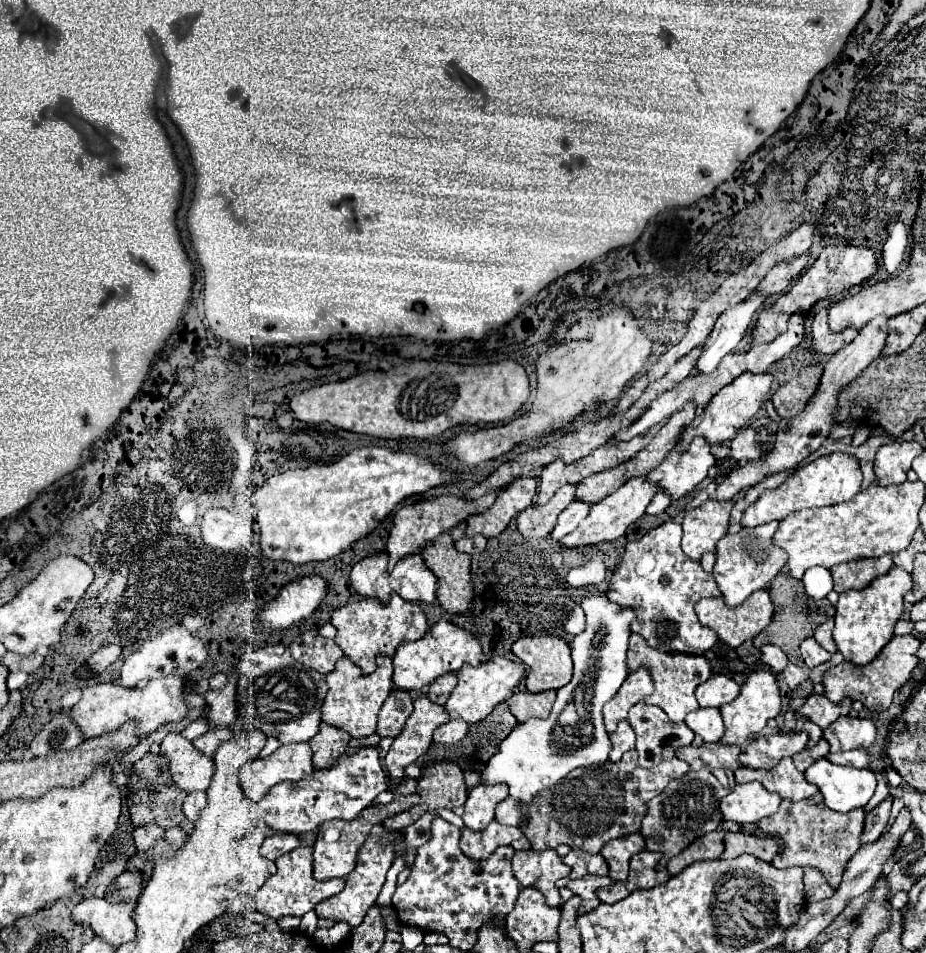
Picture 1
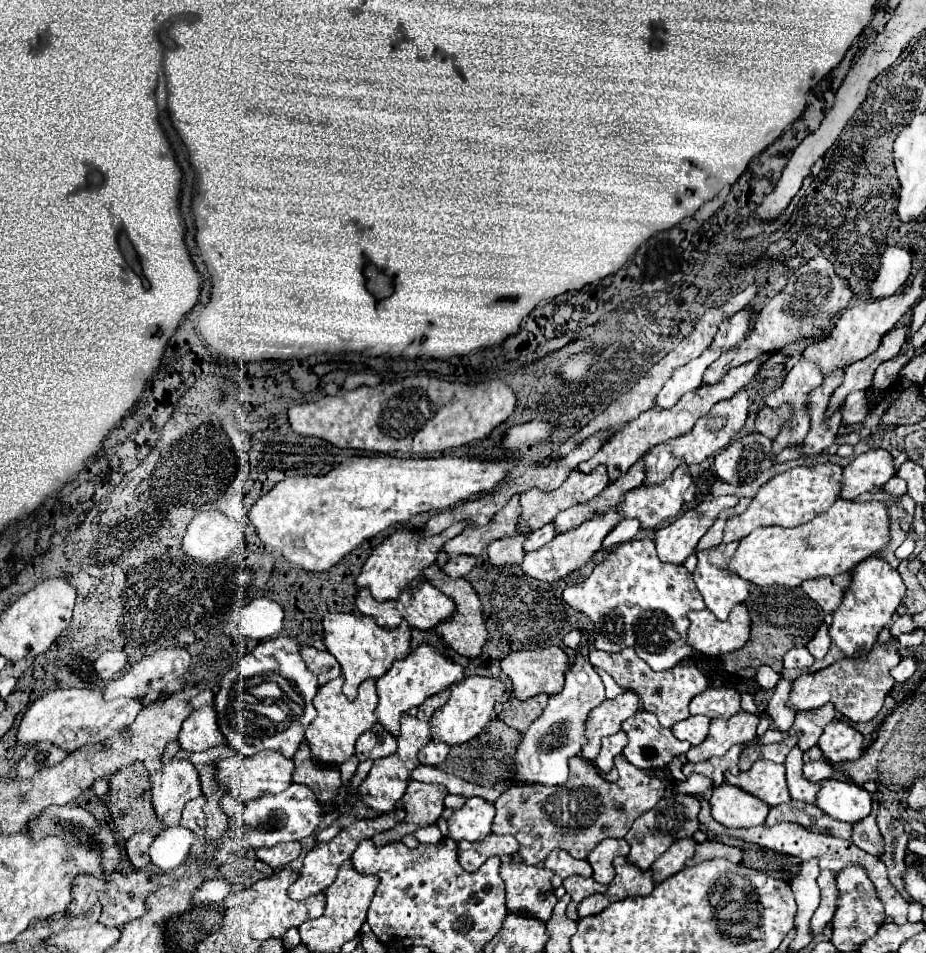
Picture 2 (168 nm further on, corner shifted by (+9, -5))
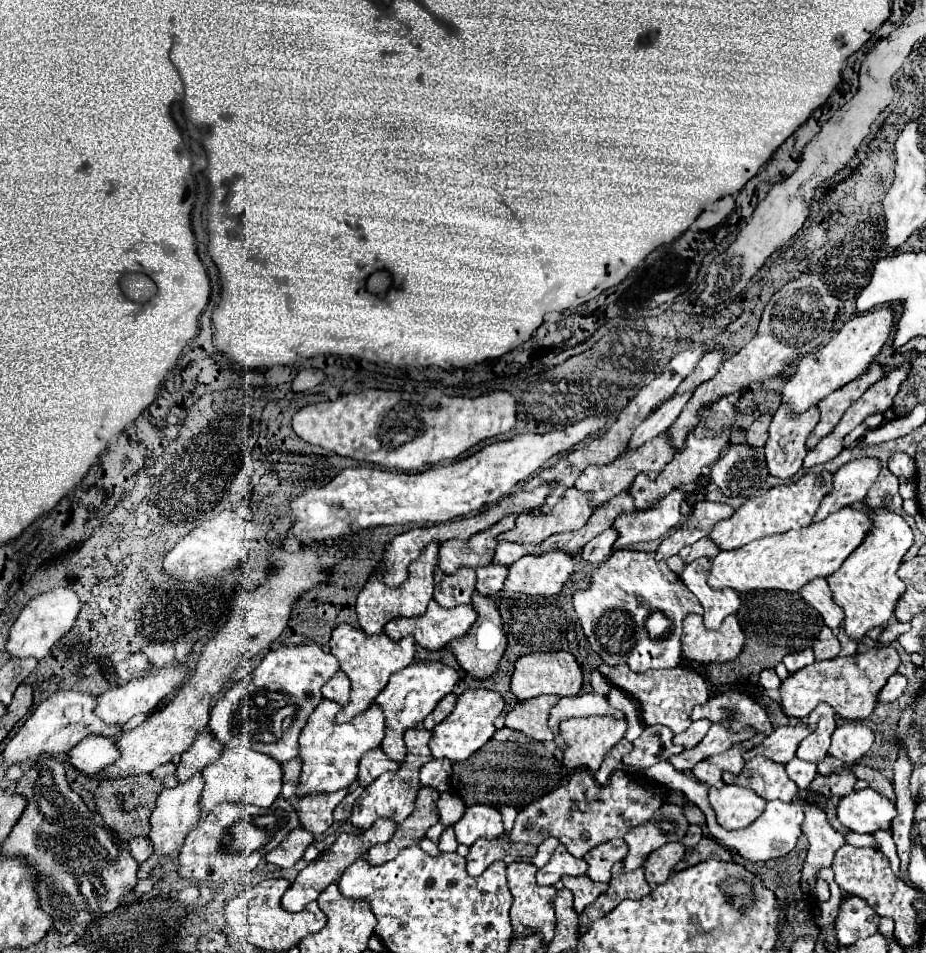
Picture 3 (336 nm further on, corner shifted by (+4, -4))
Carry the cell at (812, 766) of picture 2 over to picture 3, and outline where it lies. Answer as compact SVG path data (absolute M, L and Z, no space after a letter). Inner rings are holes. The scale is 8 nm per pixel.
M797 757L791 759L785 765L785 769L787 769L787 775L797 783L799 789L807 789L817 775L817 765L815 763L807 763L807 761L801 761Z

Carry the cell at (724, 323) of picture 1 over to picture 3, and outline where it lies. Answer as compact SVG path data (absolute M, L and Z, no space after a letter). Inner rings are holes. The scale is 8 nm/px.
M693 389L685 391L685 393L677 393L671 399L667 399L659 409L655 409L631 435L629 441L629 449L635 449L639 445L643 445L645 441L661 435L663 431L669 429L669 425L679 417L681 409L685 407L685 403L689 401L689 397L693 395Z

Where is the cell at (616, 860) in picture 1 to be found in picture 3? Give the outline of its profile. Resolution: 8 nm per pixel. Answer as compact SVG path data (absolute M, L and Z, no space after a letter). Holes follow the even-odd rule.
M611 839L609 843L601 843L599 847L593 847L587 855L585 861L589 863L587 875L593 881L603 881L609 883L611 879L611 869L617 861L623 861L627 855L627 843L623 839Z

